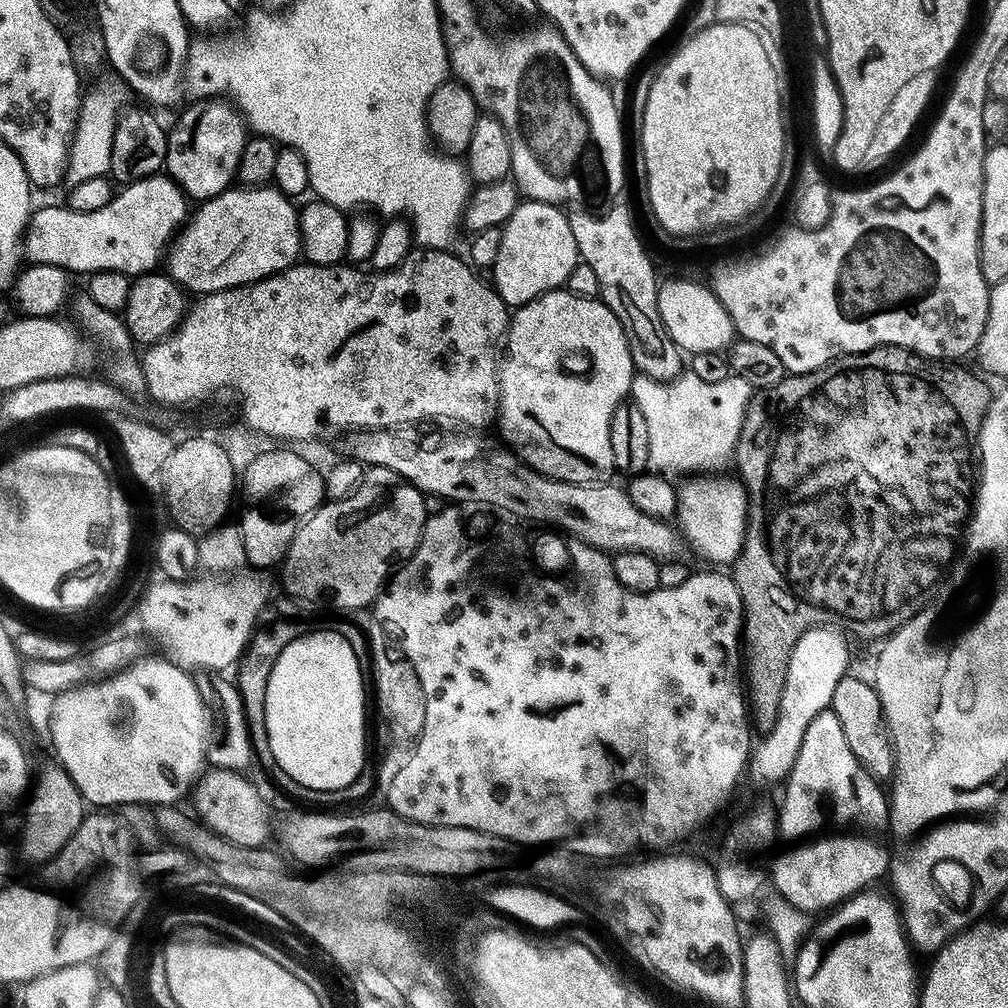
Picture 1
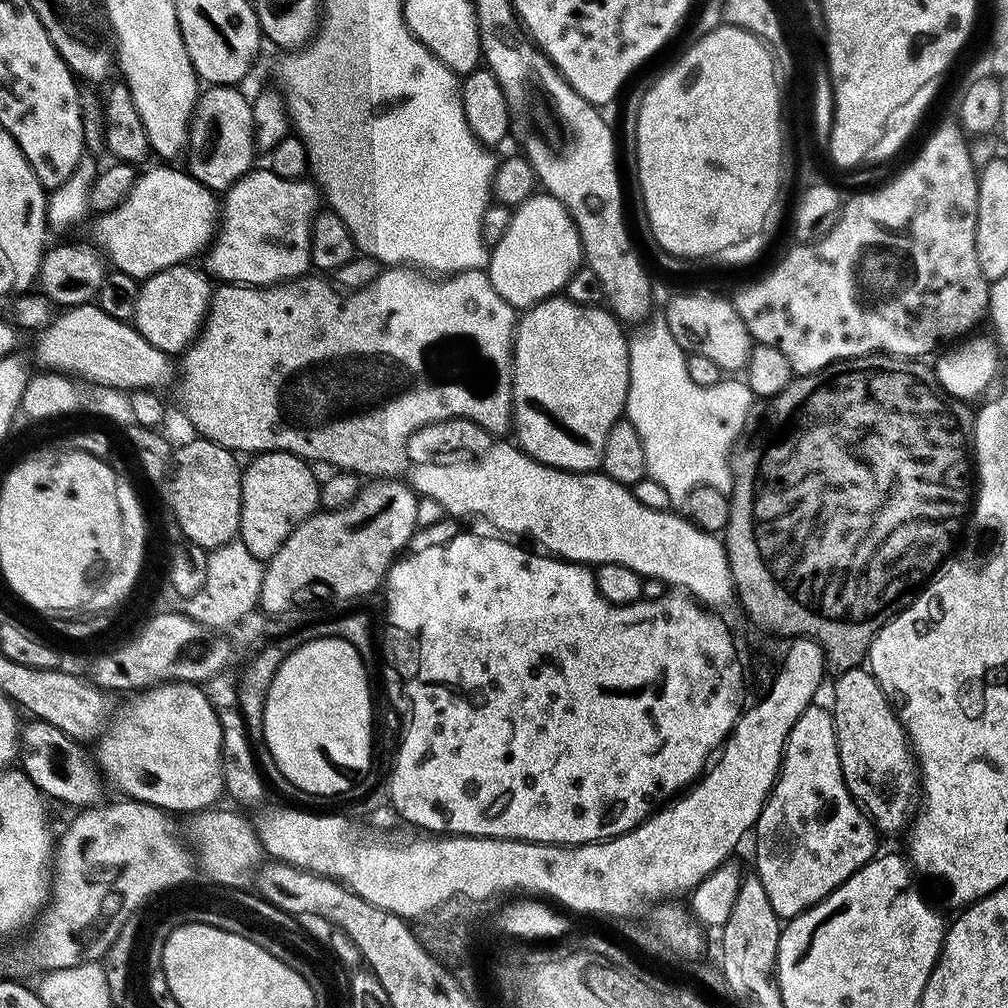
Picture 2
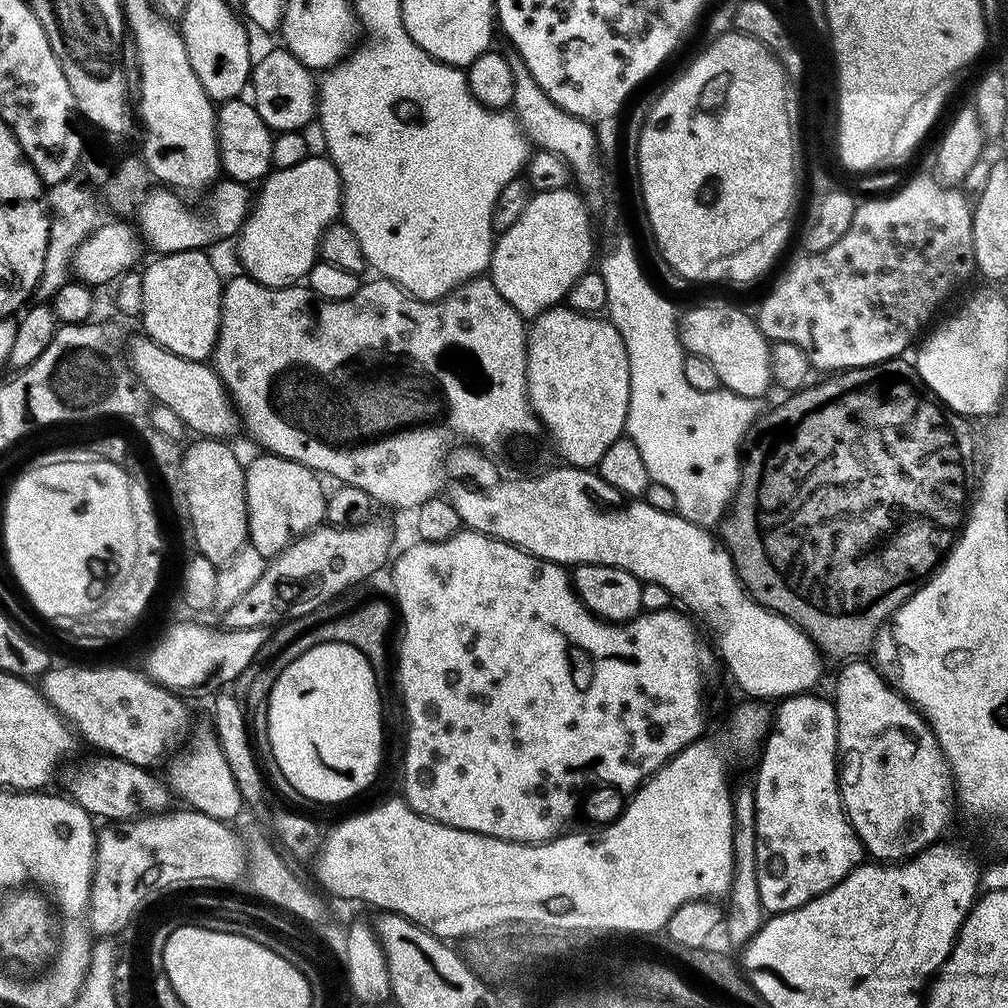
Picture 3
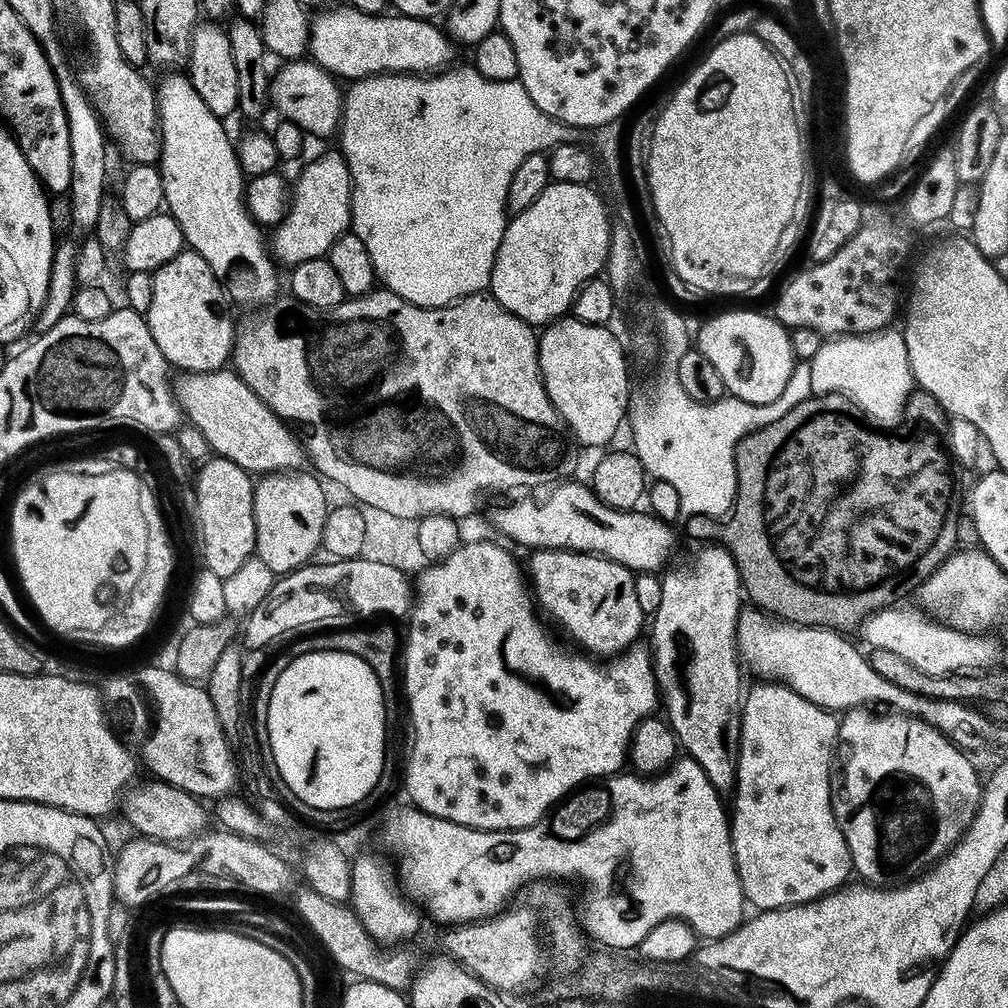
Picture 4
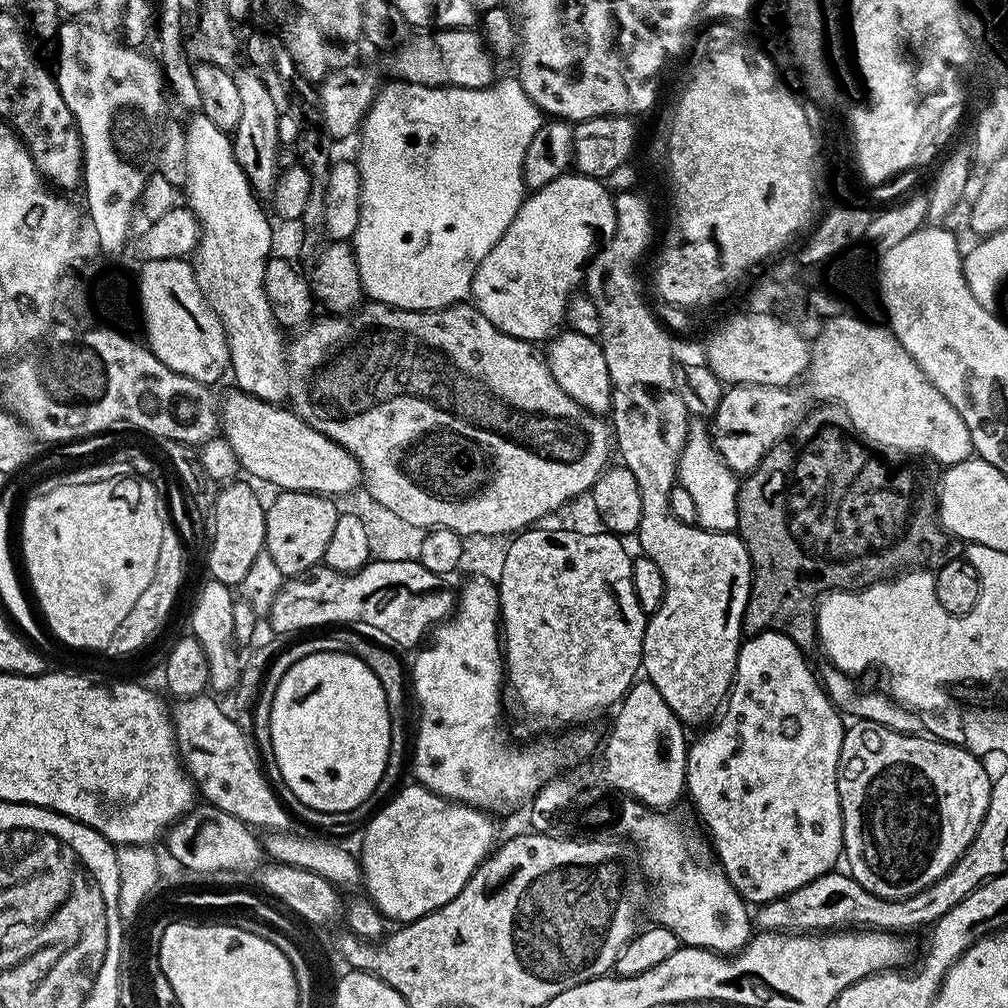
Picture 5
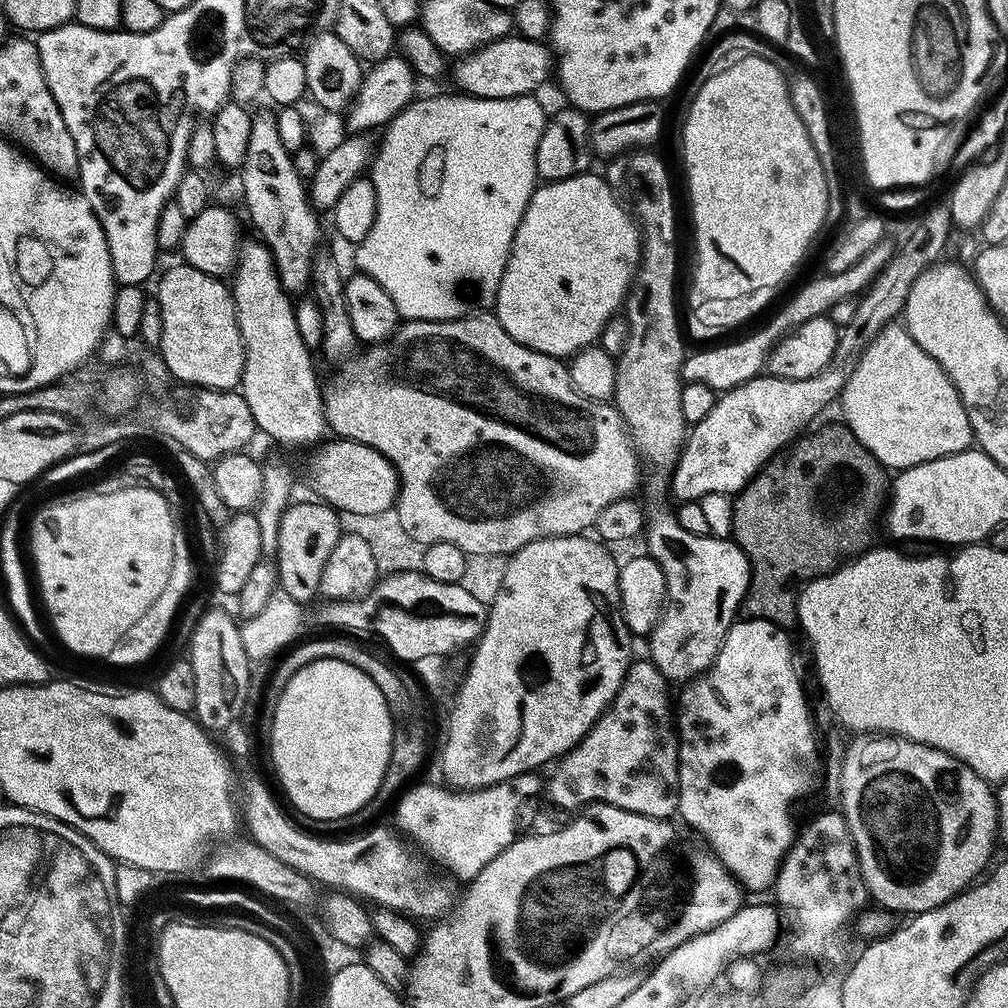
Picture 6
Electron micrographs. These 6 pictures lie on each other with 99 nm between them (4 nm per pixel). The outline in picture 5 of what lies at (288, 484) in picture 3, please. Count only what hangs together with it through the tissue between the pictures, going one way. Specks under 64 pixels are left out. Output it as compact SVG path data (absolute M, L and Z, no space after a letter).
M282 494L266 511L266 546L268 558L284 582L296 582L315 573L328 559L330 538L338 519L331 499L323 496Z

